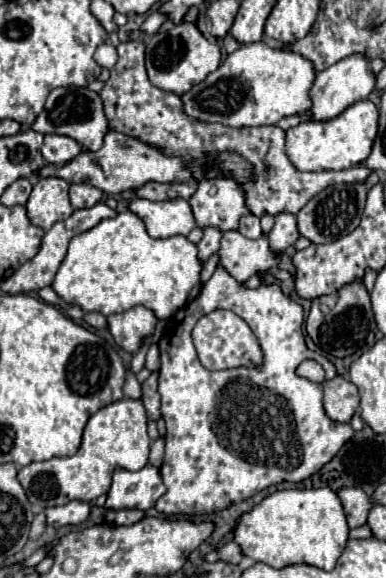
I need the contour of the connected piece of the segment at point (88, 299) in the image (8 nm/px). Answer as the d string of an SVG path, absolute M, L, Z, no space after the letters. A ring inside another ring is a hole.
M131 211L119 213L113 219L103 219L93 229L75 235L69 241L69 251L55 275L55 293L71 305L79 305L83 311L99 311L103 315L123 313L131 307L143 305L155 313L159 321L169 319L177 309L187 303L187 297L195 285L201 283L203 261L197 255L197 245L183 235L173 235L167 239L149 237L145 223Z

